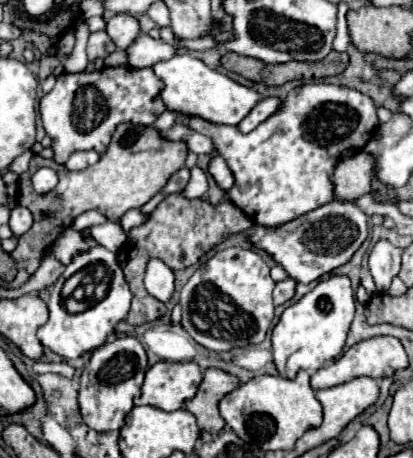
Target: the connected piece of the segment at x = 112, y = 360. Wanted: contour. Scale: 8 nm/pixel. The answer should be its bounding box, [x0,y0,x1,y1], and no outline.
[78,336,146,432]

